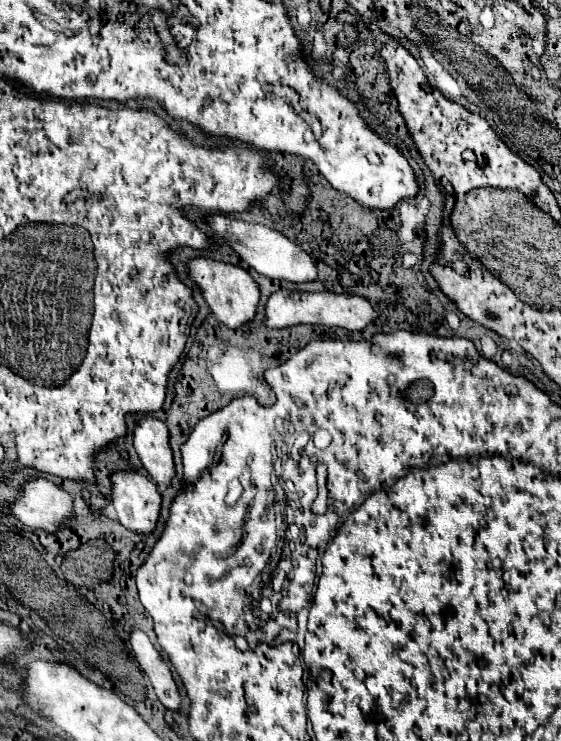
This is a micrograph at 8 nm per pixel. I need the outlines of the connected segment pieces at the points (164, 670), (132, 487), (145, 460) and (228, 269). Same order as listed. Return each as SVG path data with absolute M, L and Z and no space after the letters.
M132 630L130 632L130 654L136 660L140 672L150 680L150 684L154 686L154 692L158 696L158 700L170 708L170 710L178 710L180 708L180 694L176 688L176 682L172 678L170 666L160 658L158 650L152 646L152 642L148 640L148 636L140 630Z
M134 470L110 474L112 504L124 528L150 534L160 514L160 492L156 484Z
M142 418L138 426L134 428L134 450L140 456L142 466L148 470L152 480L158 486L168 486L170 480L174 478L174 460L172 460L172 450L168 446L168 428L162 420L158 418Z
M190 258L186 266L188 266L190 280L202 290L208 308L222 324L226 324L228 328L240 328L244 322L250 322L254 318L260 300L260 290L244 268L212 258Z

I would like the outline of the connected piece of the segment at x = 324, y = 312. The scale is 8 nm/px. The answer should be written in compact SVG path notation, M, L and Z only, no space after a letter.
M278 290L272 292L266 302L266 326L268 328L290 328L296 324L324 324L334 328L344 328L350 332L362 330L366 324L376 320L374 308L360 296L344 296L332 292L288 292Z

